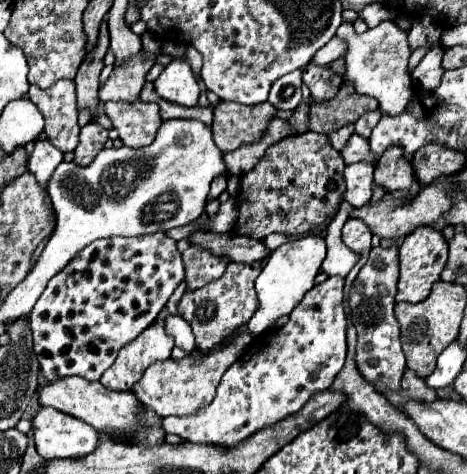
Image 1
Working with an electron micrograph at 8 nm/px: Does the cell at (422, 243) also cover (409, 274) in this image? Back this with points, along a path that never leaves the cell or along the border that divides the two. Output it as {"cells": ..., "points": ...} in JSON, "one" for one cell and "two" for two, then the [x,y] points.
{"cells":"one","points":[[404,268]]}

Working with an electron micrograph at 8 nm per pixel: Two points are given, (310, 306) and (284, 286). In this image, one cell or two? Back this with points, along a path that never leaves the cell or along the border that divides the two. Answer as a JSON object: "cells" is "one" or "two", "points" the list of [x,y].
{"cells":"two","points":[[289,315],[292,313],[292,310],[294,310],[294,308],[302,301],[304,294],[306,294],[308,290],[311,290],[315,286]]}

